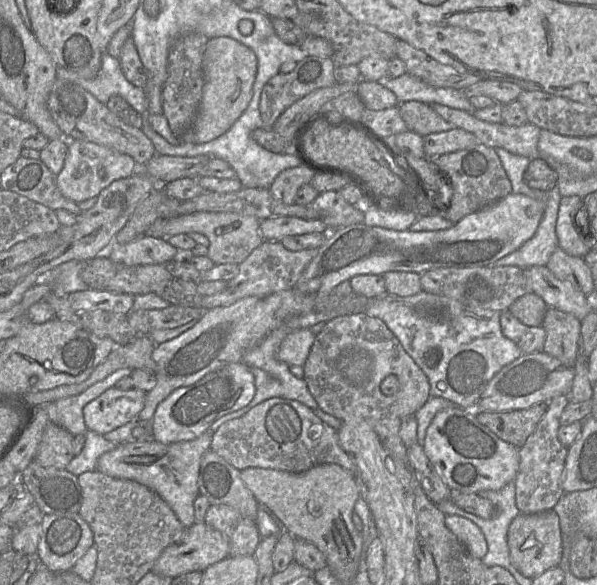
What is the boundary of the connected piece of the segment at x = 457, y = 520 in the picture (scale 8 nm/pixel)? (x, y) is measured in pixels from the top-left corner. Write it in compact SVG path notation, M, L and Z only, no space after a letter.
M446 515L445 525L473 557L482 559L487 554L485 536L475 523L459 515Z

